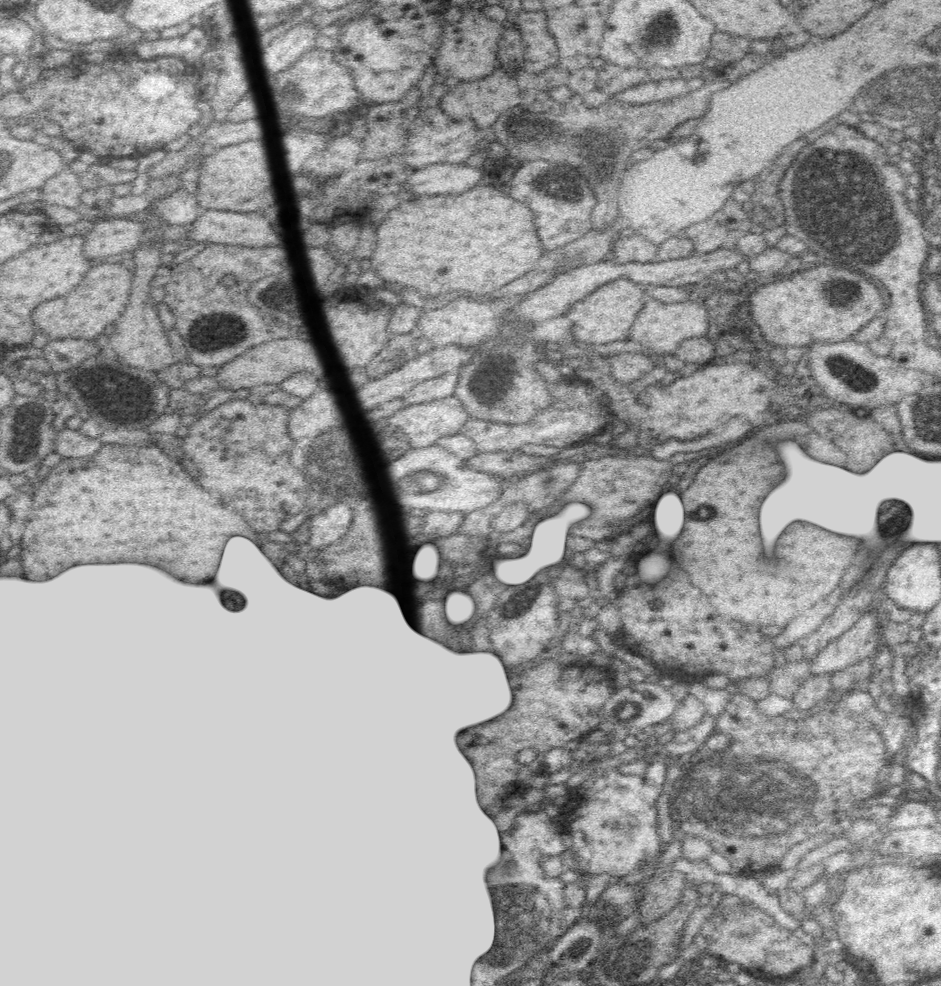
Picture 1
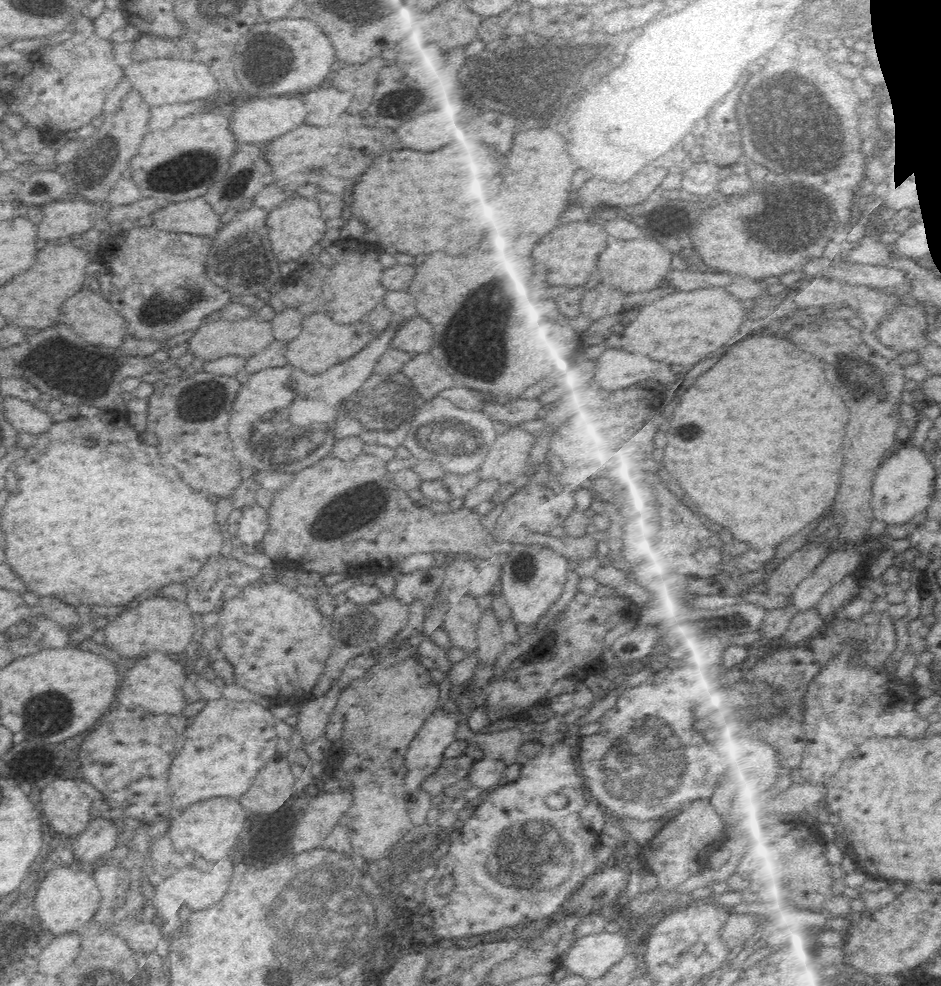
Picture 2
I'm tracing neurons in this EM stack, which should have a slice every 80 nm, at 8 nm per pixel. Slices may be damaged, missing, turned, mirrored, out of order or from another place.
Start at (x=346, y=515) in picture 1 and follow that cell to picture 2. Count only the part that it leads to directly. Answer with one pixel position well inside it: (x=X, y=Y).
(x=252, y=527)

